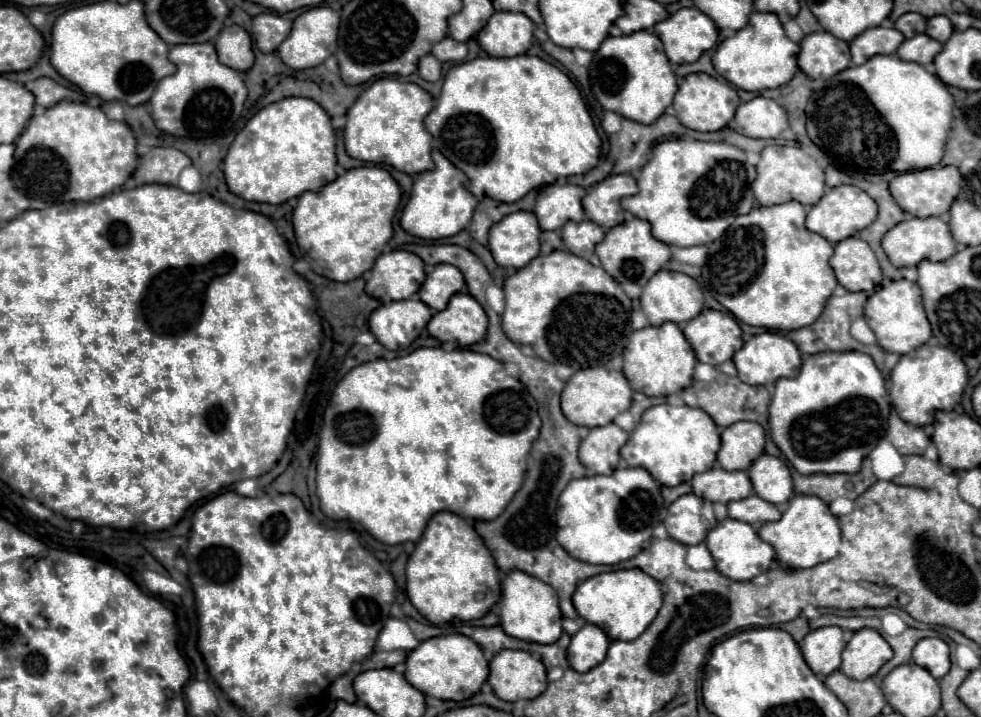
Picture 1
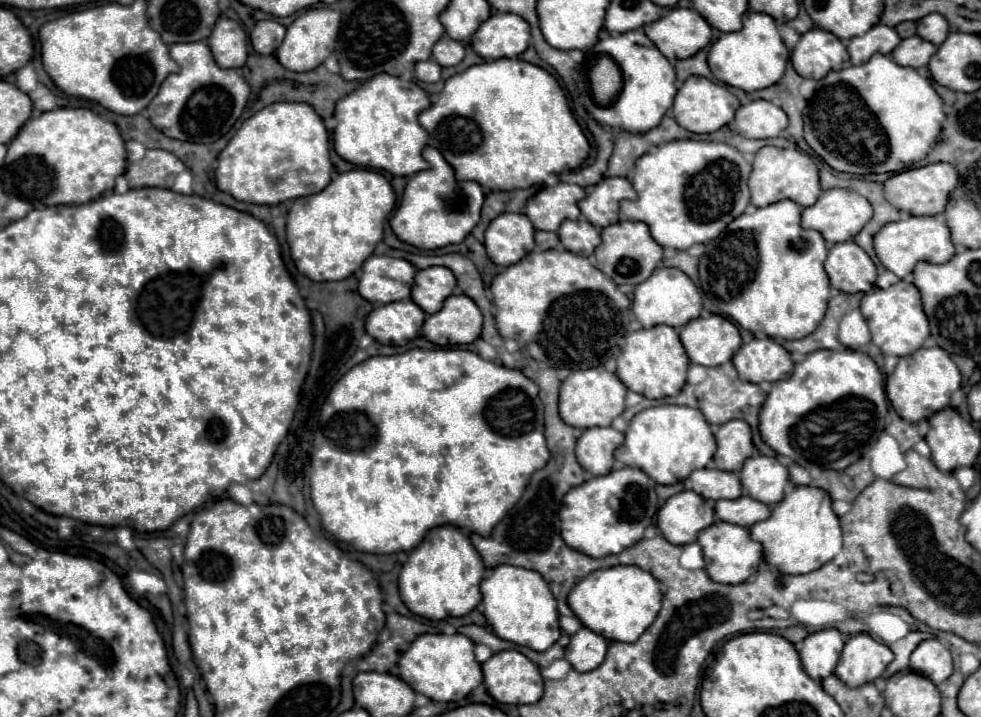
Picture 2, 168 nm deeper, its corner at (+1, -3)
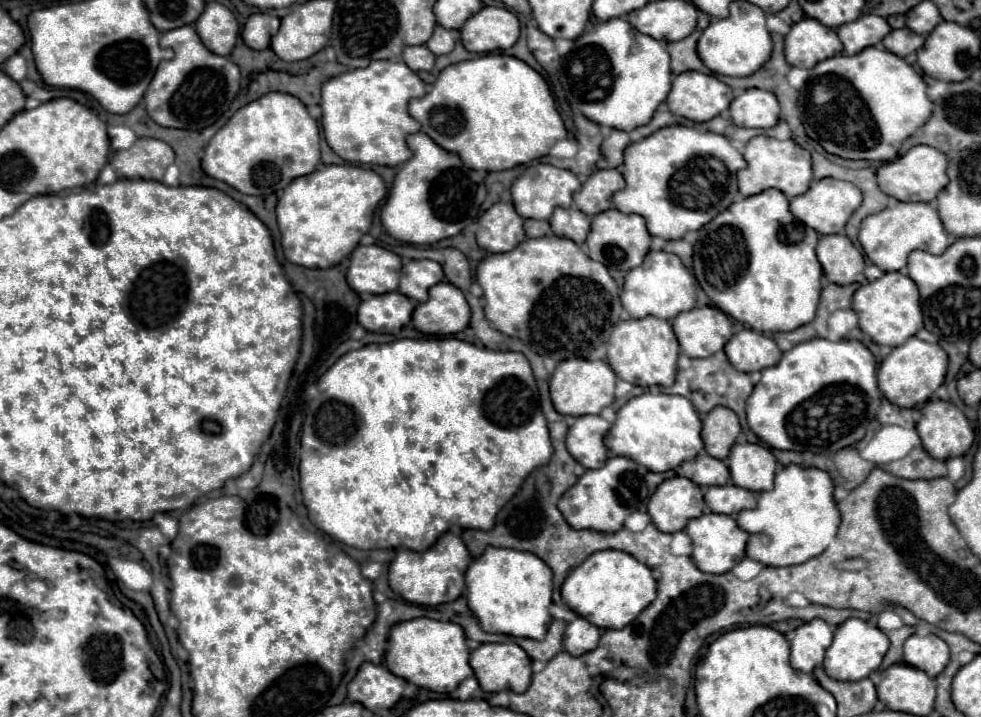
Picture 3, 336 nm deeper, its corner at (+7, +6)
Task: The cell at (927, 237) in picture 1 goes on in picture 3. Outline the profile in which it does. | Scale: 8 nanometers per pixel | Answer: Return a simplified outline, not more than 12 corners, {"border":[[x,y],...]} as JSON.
{"border":[[929,203],[865,217],[859,243],[883,271],[915,249],[941,255],[949,237]]}

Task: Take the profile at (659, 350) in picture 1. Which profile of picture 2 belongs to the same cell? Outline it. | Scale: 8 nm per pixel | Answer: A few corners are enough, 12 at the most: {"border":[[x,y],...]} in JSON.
{"border":[[671,326],[627,334],[617,376],[647,398],[677,396],[689,358]]}

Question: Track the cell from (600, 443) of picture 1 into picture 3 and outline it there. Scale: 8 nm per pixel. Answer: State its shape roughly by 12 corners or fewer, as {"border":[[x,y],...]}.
{"border":[[599,415],[577,417],[567,449],[587,469],[607,461],[603,443],[611,423]]}

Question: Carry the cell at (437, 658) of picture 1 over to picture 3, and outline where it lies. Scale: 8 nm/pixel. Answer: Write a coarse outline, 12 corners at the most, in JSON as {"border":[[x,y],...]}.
{"border":[[427,617],[391,629],[385,667],[437,693],[473,677],[463,629]]}

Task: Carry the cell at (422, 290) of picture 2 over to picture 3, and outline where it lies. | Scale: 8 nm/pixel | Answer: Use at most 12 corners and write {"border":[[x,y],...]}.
{"border":[[407,261],[399,291],[425,301],[445,279],[437,261]]}

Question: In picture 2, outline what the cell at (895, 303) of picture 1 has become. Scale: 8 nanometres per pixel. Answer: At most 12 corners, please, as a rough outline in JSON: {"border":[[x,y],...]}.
{"border":[[909,282],[861,300],[871,342],[907,356],[929,338],[919,290]]}

